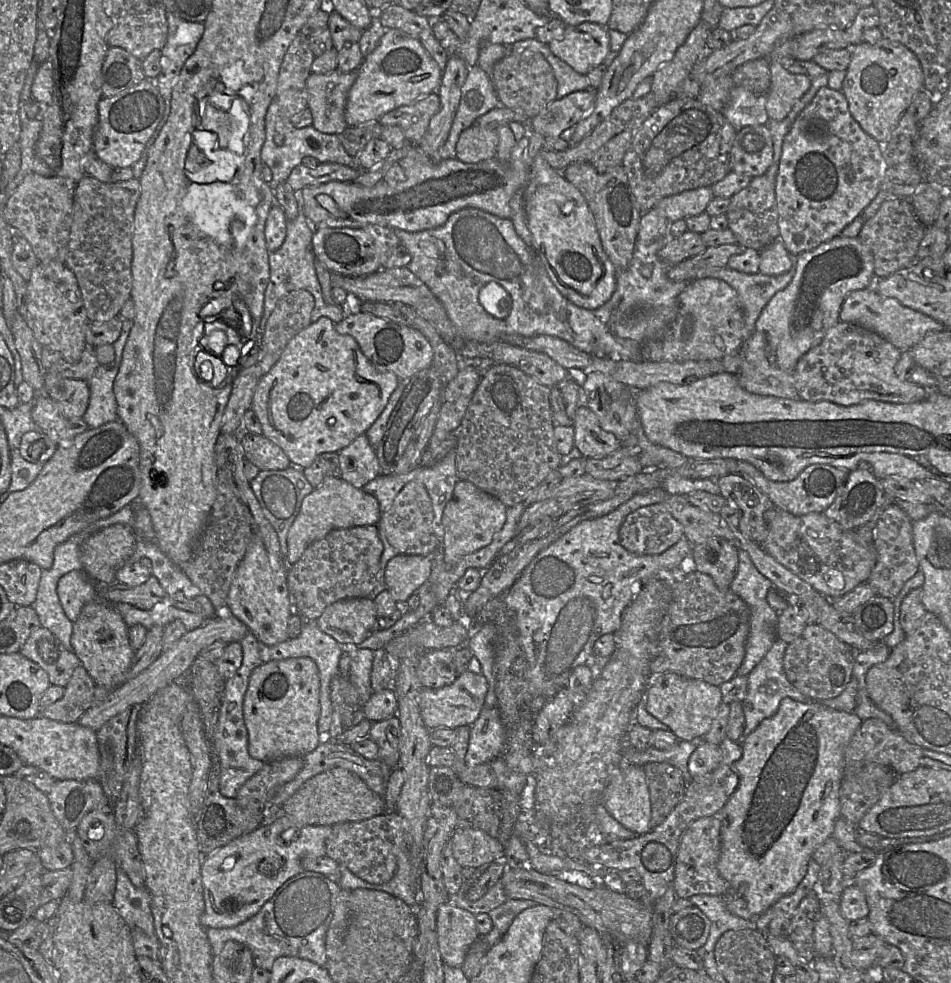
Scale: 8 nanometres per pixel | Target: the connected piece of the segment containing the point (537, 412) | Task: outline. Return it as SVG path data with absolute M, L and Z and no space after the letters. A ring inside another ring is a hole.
M493 363L481 372L480 381L473 393L468 408L463 416L457 431L456 471L460 480L466 480L474 484L480 490L500 500L507 508L522 503L527 494L536 488L545 477L561 465L561 454L558 452L555 437L554 424L552 422L551 406L549 400L550 387L539 383L533 377L527 375L515 366L506 363Z

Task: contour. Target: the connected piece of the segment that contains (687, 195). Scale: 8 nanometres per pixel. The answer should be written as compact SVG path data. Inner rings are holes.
M704 186L665 197L654 207L661 210L670 222L674 222L705 212L714 198L711 186Z

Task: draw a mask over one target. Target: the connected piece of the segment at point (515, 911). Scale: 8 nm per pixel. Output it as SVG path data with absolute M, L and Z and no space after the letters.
M508 899L502 906L492 910L489 916L492 919L492 930L480 939L487 945L493 946L498 943L507 932L510 925L517 915L522 911L535 907L536 904L529 900L510 900Z

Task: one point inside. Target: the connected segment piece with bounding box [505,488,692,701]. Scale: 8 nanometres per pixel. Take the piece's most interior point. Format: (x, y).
(574, 591)

